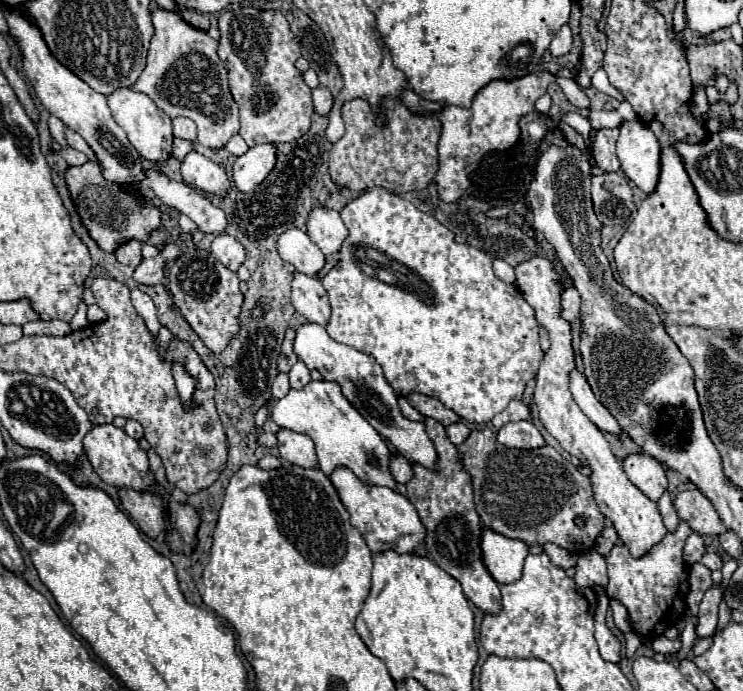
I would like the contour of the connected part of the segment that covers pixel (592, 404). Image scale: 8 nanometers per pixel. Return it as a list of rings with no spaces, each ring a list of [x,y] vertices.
[[[578,371],[570,373],[570,391],[574,395],[574,401],[578,403],[578,407],[582,409],[582,413],[602,431],[612,433],[612,435],[622,435],[624,429],[618,425],[618,421],[614,419],[614,415],[596,399],[596,395],[592,393],[590,385],[586,383],[584,375],[580,375]]]

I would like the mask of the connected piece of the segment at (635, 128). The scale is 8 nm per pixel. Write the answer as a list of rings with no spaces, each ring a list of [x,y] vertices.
[[[626,121],[620,127],[616,153],[624,175],[644,193],[654,193],[660,179],[662,143],[640,121]]]

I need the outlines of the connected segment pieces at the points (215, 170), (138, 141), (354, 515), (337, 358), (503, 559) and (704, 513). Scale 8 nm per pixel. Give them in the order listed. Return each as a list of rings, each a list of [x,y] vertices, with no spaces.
[[[192,151],[182,161],[182,179],[184,183],[196,187],[210,197],[226,197],[230,189],[230,179],[224,167],[200,155],[198,151]]]
[[[122,89],[122,91],[114,91],[112,95],[108,95],[108,105],[112,109],[112,117],[116,119],[116,123],[126,131],[130,143],[136,147],[136,151],[152,163],[164,163],[172,157],[172,123],[170,117],[160,111],[154,101],[144,95],[138,93],[134,89]]]
[[[338,467],[334,475],[330,475],[330,481],[334,483],[344,507],[350,513],[350,523],[362,533],[368,549],[372,553],[384,553],[384,551],[396,551],[396,553],[414,553],[420,557],[426,557],[426,527],[422,525],[414,505],[402,497],[396,491],[390,491],[388,487],[374,487],[374,485],[364,485],[356,475],[346,469]]]
[[[306,323],[300,325],[296,331],[296,339],[294,339],[294,353],[298,355],[300,361],[306,363],[308,369],[318,369],[322,373],[324,379],[328,381],[338,381],[342,385],[342,393],[344,397],[360,411],[360,415],[384,437],[388,439],[402,457],[406,457],[410,463],[418,463],[426,469],[434,469],[436,467],[436,449],[432,439],[426,433],[426,425],[422,421],[410,421],[402,415],[400,407],[398,407],[398,399],[396,393],[392,389],[392,385],[386,381],[382,367],[378,365],[378,361],[366,353],[360,353],[348,345],[342,345],[338,341],[334,341],[326,329],[322,325],[316,323]]]
[[[482,527],[480,537],[482,563],[498,585],[508,585],[520,579],[524,559],[530,555],[530,549],[524,541],[504,537],[488,527]]]
[[[698,489],[682,491],[674,499],[676,513],[700,535],[722,535],[726,531],[714,505]]]

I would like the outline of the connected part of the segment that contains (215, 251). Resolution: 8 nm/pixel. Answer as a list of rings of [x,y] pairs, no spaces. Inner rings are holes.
[[[220,233],[220,235],[214,237],[210,251],[212,251],[212,255],[214,255],[222,265],[230,267],[232,271],[236,271],[236,269],[244,263],[244,257],[246,257],[242,243],[240,243],[236,237],[226,235],[226,233]]]

